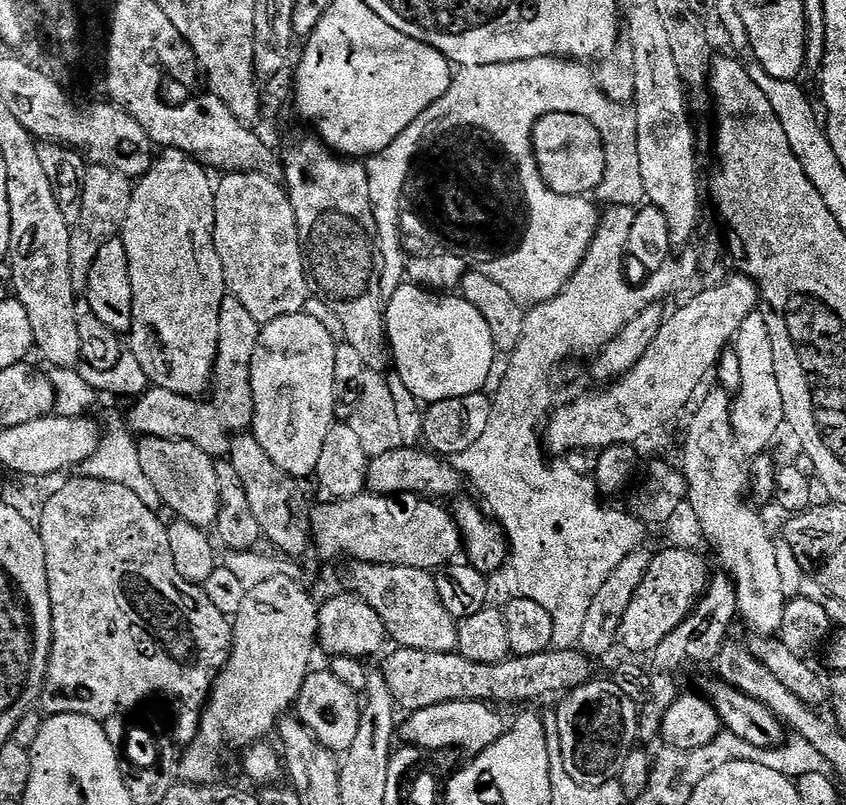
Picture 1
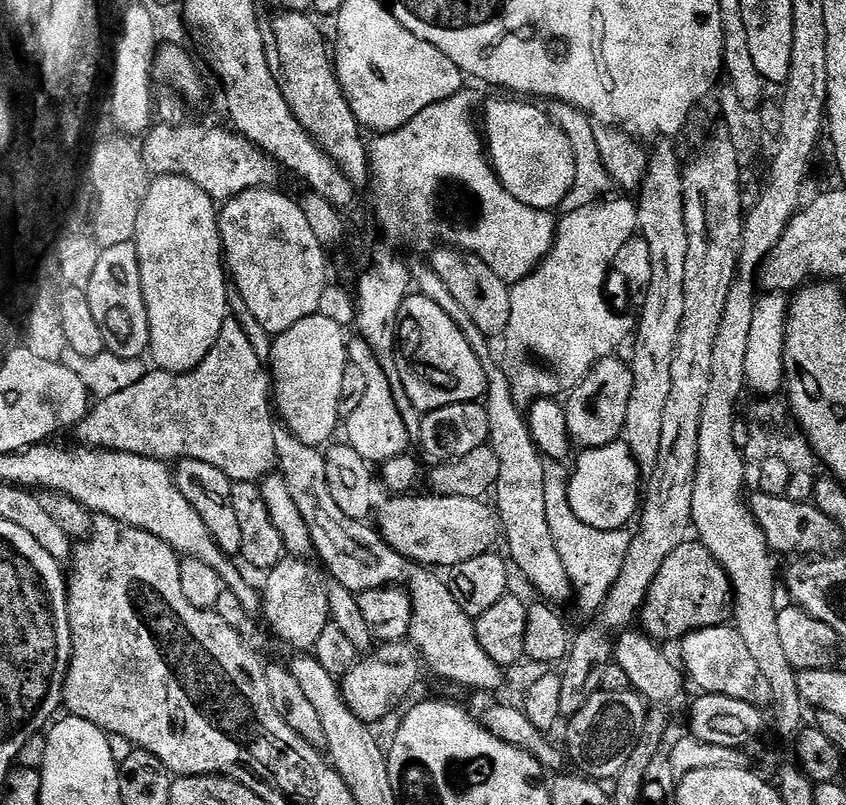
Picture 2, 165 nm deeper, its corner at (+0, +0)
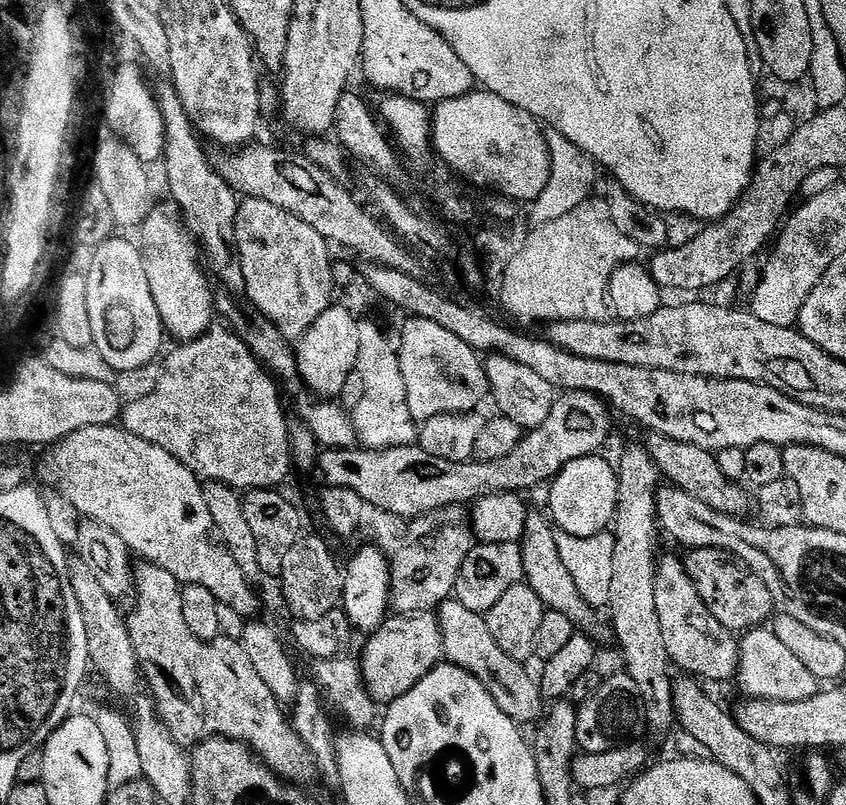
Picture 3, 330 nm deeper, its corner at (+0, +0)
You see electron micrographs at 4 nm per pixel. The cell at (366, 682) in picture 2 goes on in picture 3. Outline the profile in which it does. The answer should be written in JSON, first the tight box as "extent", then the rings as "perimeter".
{"extent":[359,612,444,705],"perimeter":[[[419,612],[413,616],[392,614],[367,637],[364,657],[359,657],[360,672],[364,675],[364,689],[377,705],[394,703],[402,694],[414,690],[430,670],[444,660],[442,626],[436,612]]]}

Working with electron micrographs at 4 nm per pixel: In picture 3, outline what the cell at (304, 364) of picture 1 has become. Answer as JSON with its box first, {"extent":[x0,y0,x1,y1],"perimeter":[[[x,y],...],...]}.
{"extent":[294,306,357,398],"perimeter":[[[339,306],[327,308],[322,318],[318,318],[318,322],[314,322],[314,326],[310,326],[310,330],[306,330],[306,334],[302,334],[300,339],[295,341],[294,351],[300,378],[303,387],[309,393],[320,398],[339,397],[342,386],[346,386],[346,378],[350,378],[350,374],[356,371],[357,319],[357,313],[352,313],[348,308],[339,308]]]}

